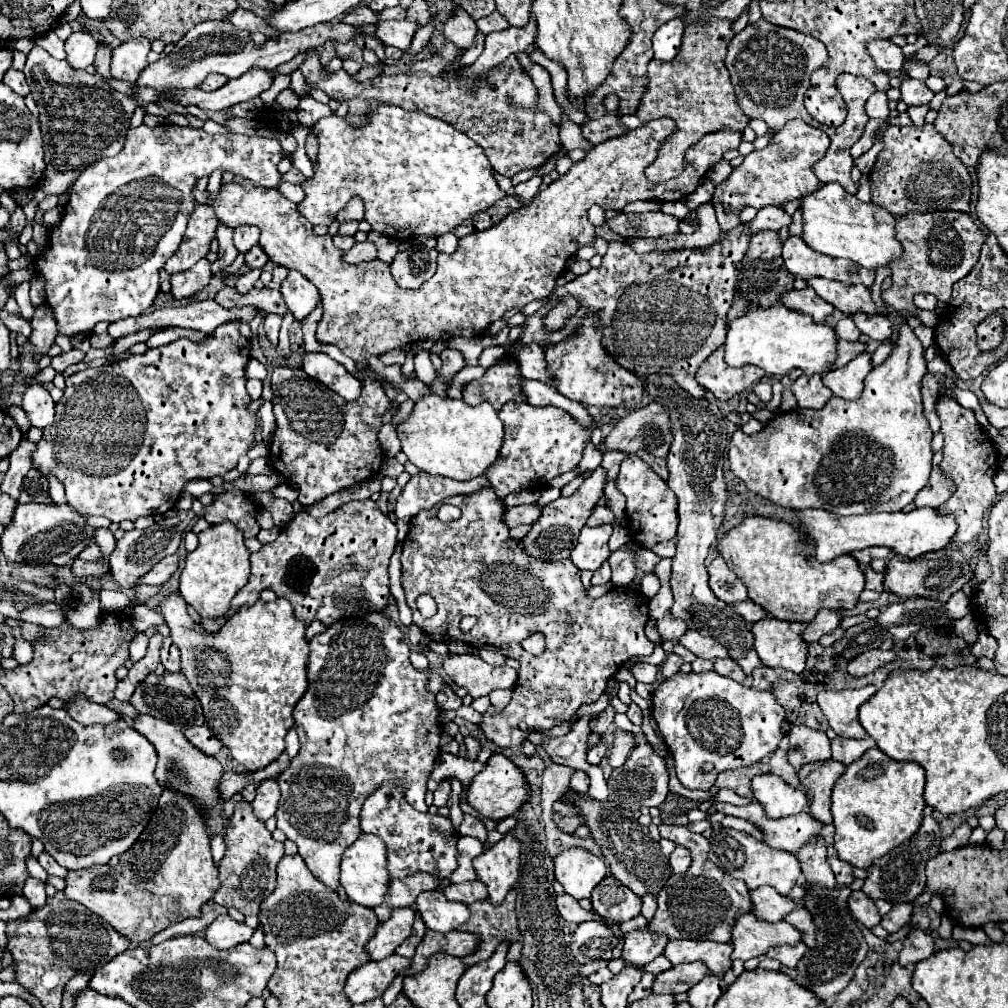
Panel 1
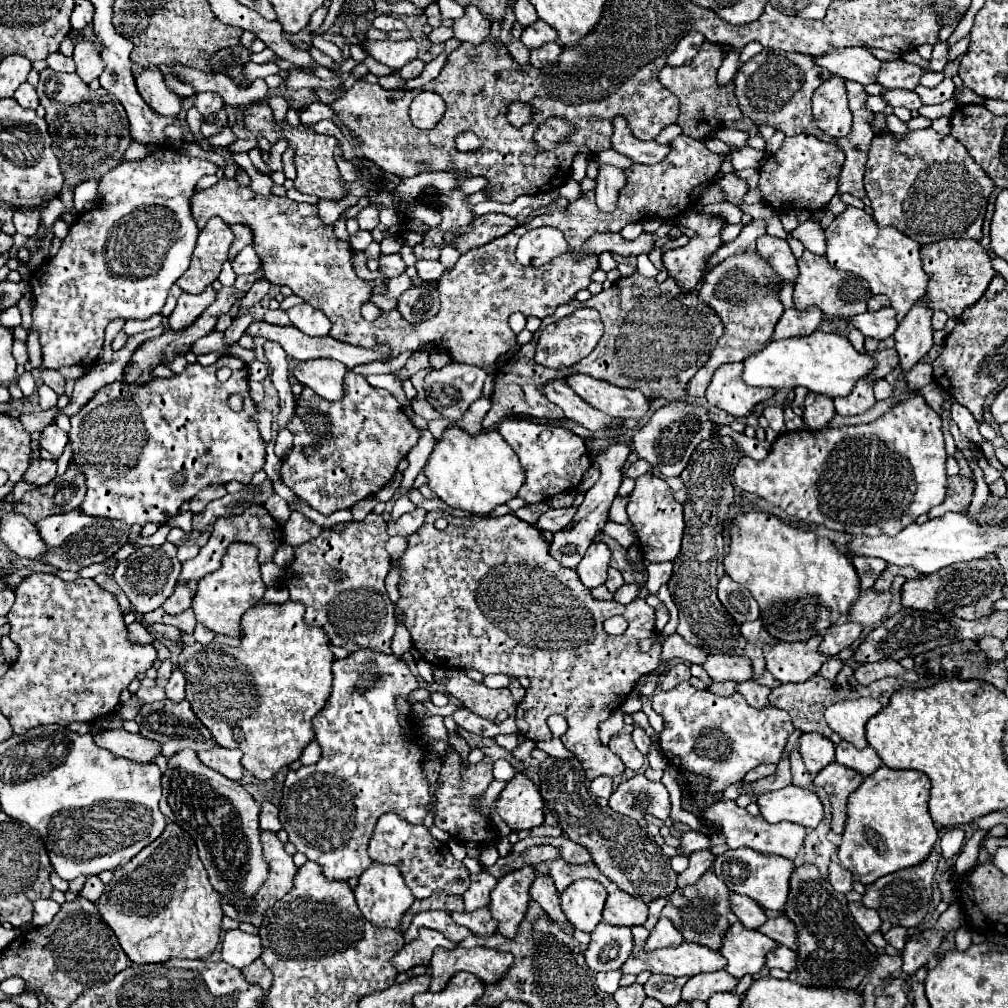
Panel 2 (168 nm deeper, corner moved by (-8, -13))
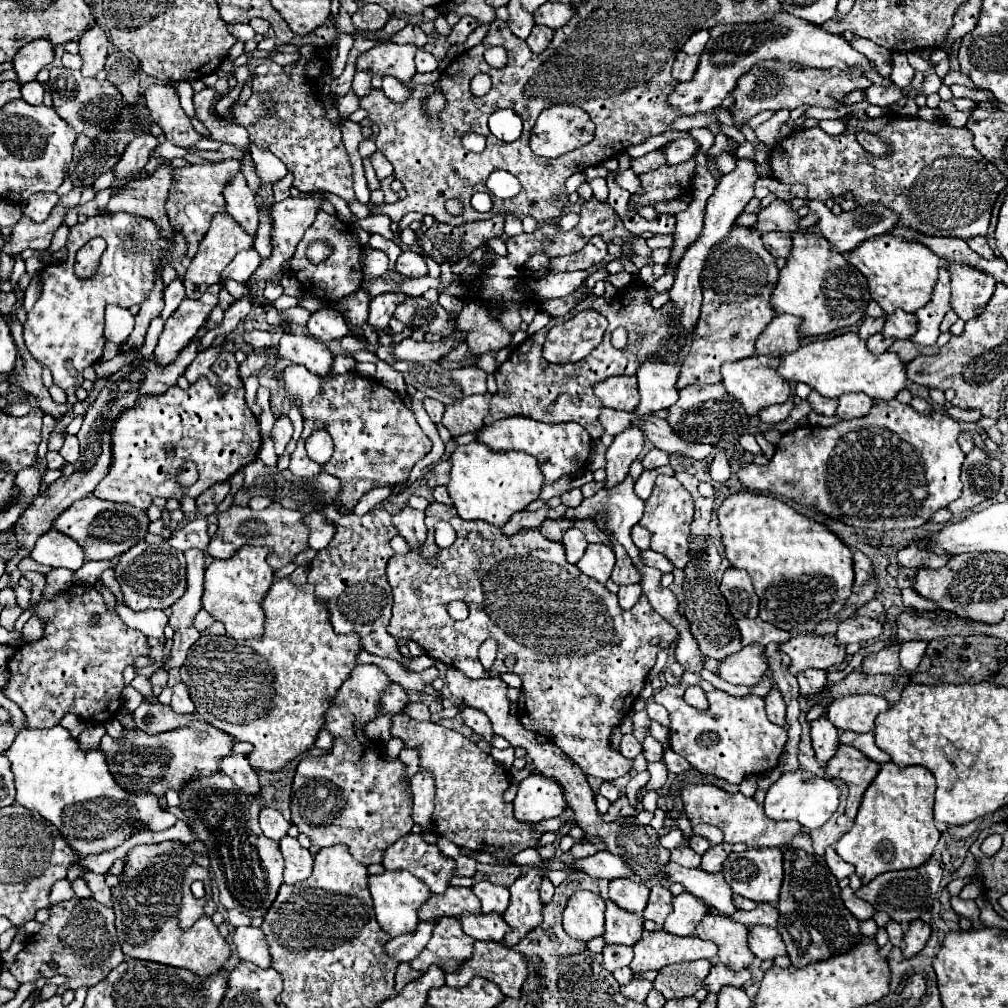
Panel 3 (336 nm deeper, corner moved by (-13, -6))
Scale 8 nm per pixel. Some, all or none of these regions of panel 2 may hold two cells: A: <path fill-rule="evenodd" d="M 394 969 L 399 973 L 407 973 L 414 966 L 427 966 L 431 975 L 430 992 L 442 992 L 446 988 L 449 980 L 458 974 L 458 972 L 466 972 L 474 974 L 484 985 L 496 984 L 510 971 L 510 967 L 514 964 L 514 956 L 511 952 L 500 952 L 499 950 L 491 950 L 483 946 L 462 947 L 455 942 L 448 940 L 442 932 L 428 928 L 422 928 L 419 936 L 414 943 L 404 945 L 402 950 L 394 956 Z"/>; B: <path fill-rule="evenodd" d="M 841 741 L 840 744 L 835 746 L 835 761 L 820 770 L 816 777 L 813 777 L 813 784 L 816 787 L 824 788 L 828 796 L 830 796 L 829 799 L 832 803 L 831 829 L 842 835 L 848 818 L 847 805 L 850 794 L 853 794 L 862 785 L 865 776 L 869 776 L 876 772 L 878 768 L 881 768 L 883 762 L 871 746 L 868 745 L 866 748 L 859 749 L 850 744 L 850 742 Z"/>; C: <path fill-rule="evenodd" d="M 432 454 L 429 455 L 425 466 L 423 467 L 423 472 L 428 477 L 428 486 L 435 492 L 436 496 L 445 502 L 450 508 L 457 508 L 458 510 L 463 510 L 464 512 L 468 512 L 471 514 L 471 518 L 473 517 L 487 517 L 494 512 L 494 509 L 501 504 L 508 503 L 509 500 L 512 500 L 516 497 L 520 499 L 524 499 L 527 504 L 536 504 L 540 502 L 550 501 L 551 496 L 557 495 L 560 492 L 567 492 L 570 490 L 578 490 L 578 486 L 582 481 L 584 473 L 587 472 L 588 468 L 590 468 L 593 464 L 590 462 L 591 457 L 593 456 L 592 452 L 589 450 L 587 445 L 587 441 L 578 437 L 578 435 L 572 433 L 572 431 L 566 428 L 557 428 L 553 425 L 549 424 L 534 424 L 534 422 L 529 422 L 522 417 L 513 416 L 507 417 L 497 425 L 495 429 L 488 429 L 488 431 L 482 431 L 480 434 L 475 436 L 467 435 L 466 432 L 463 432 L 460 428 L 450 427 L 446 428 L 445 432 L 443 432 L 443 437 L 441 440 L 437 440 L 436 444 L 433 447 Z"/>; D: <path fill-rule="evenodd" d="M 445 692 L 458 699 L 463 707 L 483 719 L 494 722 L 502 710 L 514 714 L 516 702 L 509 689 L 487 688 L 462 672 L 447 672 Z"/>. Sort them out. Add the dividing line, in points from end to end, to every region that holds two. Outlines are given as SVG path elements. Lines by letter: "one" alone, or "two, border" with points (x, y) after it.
A: two, border (458, 944), (451, 949), (438, 947), (430, 958), (429, 966)
B: two, border (834, 761), (855, 769), (864, 777)
C: two, border (496, 428), (501, 438), (515, 453), (524, 470), (525, 479), (518, 489), (518, 496)
D: one

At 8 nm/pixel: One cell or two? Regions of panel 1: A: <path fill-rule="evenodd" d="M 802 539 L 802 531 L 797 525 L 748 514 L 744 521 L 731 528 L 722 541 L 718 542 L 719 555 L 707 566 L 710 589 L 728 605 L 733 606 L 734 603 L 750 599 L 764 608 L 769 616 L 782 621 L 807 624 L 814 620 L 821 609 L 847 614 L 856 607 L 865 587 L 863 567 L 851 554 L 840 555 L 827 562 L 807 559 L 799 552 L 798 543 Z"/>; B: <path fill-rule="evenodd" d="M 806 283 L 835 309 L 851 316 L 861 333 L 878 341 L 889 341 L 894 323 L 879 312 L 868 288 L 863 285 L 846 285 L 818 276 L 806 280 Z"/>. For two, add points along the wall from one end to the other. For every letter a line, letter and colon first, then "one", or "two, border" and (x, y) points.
A: two, border (719, 555), (744, 585), (749, 598)
B: two, border (878, 312), (868, 314), (858, 310), (851, 316)

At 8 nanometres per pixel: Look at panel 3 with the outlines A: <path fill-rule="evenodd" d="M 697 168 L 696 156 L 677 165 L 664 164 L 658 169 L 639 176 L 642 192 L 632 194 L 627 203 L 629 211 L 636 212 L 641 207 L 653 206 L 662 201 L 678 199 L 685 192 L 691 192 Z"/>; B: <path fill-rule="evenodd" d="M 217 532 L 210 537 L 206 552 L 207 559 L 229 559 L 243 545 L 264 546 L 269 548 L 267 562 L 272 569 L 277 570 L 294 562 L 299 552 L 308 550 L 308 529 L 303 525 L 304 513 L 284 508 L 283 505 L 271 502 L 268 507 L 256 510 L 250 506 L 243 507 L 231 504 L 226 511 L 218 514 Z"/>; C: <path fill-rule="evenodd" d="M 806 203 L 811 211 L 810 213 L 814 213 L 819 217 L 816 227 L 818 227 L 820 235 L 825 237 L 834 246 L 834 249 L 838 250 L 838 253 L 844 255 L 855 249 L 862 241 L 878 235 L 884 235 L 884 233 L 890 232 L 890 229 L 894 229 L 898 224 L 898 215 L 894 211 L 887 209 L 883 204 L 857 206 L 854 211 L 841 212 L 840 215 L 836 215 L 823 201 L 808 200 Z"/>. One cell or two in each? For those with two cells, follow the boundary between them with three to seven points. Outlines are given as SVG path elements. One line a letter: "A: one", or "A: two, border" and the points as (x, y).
A: one
B: one
C: one

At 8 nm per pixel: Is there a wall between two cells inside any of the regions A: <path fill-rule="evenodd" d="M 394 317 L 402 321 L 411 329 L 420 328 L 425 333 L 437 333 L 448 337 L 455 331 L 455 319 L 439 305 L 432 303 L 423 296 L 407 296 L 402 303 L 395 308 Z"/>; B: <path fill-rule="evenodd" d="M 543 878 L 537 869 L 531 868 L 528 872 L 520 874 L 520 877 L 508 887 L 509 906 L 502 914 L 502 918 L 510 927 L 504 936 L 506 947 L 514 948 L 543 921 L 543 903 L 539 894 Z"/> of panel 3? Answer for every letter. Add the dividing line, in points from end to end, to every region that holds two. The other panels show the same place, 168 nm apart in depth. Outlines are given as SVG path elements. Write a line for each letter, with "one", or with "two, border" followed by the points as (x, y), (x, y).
A: one
B: one

